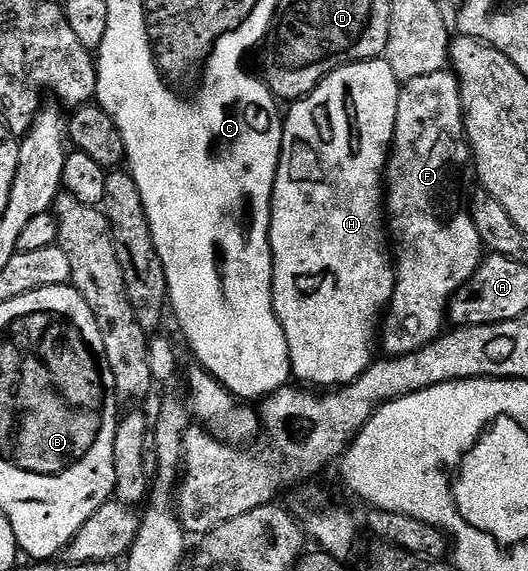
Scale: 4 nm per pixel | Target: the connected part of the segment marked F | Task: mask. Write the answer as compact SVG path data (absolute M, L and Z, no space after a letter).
M452 70L427 73L427 77L415 77L403 84L399 93L399 109L395 117L395 129L393 130L393 146L387 160L385 179L387 180L387 231L391 236L391 247L395 252L395 274L397 283L393 287L393 296L387 310L383 315L383 326L379 331L379 347L386 356L407 355L423 349L428 343L435 341L443 334L447 327L447 312L449 310L449 298L454 295L475 273L475 269L481 264L483 248L479 241L479 229L475 229L475 221L467 217L467 191L465 195L465 178L471 175L471 152L469 141L465 138L465 114L463 113L463 101L461 100L461 86Z

